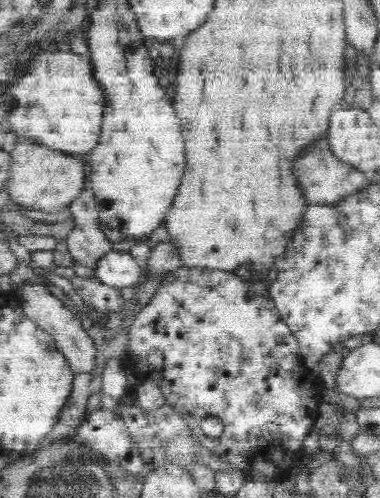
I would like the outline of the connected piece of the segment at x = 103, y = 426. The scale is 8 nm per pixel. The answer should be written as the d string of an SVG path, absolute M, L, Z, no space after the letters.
M111 410L95 411L85 422L82 420L77 429L77 441L87 443L131 473L144 470L144 462L138 450L134 449L126 426Z

